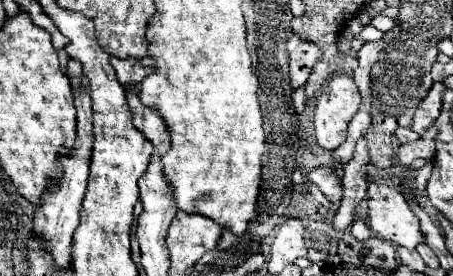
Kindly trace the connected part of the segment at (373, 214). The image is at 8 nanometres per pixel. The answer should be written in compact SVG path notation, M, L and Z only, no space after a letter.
M368 180L368 210L370 230L378 238L410 250L424 242L420 222L398 188Z

